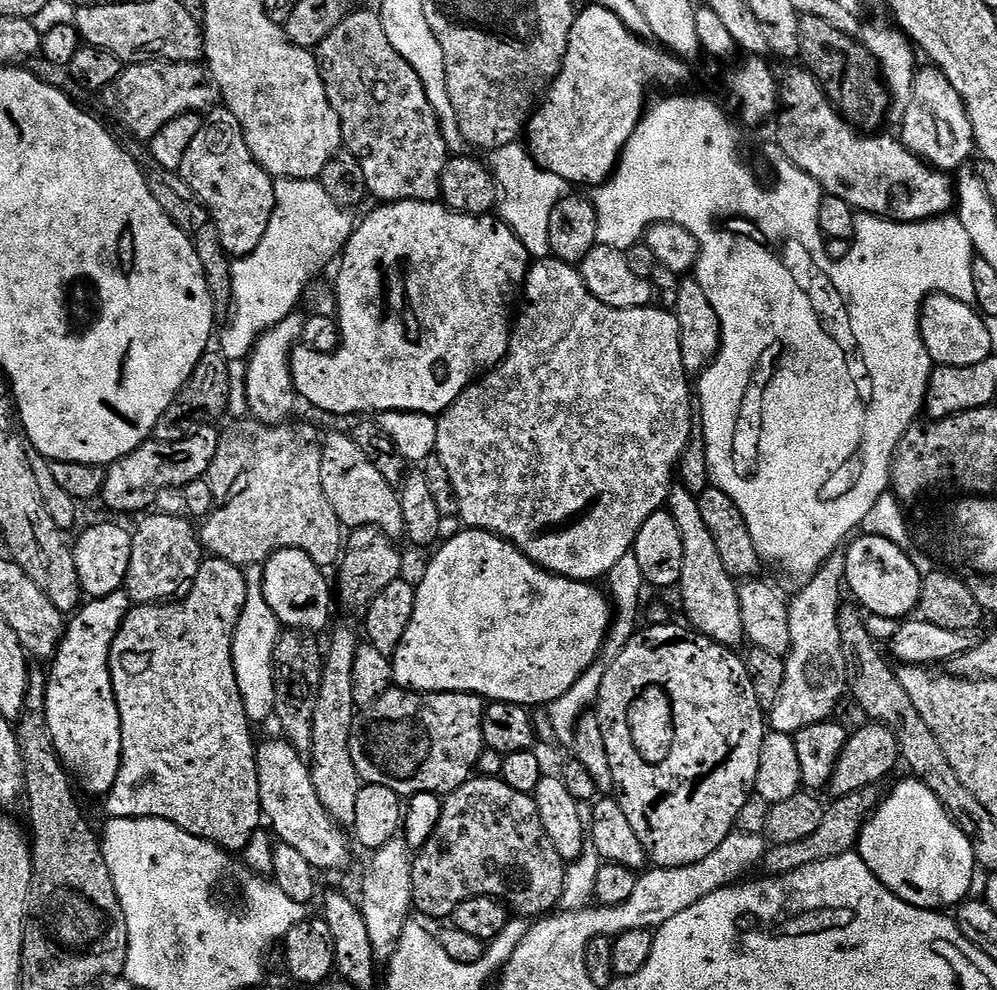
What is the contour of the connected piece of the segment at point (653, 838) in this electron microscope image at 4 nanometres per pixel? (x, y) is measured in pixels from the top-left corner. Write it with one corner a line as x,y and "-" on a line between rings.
674,622
649,627
637,631
622,650
622,654
615,659
614,666
611,666
602,681
600,696
594,708
596,716
602,722
602,738
606,738
606,750
610,754
612,782
615,791
620,791
620,805
622,810
626,810
626,818
630,818
630,826
634,826
634,834
638,834
638,842
642,842
649,861
655,867
681,868
710,858
710,854
714,854
714,850
718,850
718,846
722,846
722,842
726,842
728,835
737,827
736,820
753,799
756,780
759,777
759,759
762,758
763,740
766,735
766,712
760,707
758,694
754,694
747,663
741,657
739,660
731,647
724,647
723,644
699,634
691,627
679,628

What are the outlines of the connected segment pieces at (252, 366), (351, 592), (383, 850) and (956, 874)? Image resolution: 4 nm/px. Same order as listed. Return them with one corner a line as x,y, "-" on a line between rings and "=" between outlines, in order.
299,311
291,312
281,324
260,336
260,341
252,348
245,370
245,398
248,412
265,426
283,424
298,405
296,387
290,371
292,349
300,344
300,335
305,317
=
374,526
353,528
347,533
346,547
338,560
338,586
336,600
344,611
362,616
374,598
390,586
390,582
401,579
404,560
396,549
397,541
=
397,838
371,853
368,873
364,876
364,889
358,895
358,903
366,918
366,930
370,930
370,942
374,946
377,961
387,962
395,950
402,930
410,923
408,912
412,907
412,862
413,853
408,841
=
907,778
884,801
879,801
874,815
861,830
858,851
870,870
898,898
907,904
933,910
952,910
969,899
972,879
978,873
970,838
952,821
952,816
922,781

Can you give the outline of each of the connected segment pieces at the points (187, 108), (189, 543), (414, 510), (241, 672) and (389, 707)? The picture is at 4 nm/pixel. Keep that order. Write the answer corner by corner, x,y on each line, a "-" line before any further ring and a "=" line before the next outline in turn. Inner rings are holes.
194,63
129,64
107,87
102,97
108,103
109,114
130,135
151,142
160,133
162,126
174,122
174,118
185,116
187,112
203,113
213,103
212,96
214,100
214,88
205,69
199,63
=
145,515
141,519
145,520
132,532
130,570
126,570
123,591
127,592
136,606
168,602
179,597
191,585
200,565
206,559
206,553
191,519
183,515
152,515
=
368,418
361,420
364,421
356,429
351,429
351,438
354,442
358,442
358,450
362,450
362,454
366,454
366,458
370,458
370,463
382,473
382,478
386,478
386,482
390,482
394,486
399,486
402,522
404,523
406,540
409,540
412,544
417,544
420,548
429,547
428,549
431,549
441,539
440,523
442,523
442,517
438,506
434,503
434,497
432,497
428,483
426,483
423,471
416,470
404,480
404,475
410,469
410,464
398,452
398,447
386,436
376,422
-
403,480
404,485
401,486
400,483
=
251,564
244,572
244,577
246,606
242,606
242,618
238,618
238,626
234,630
232,657
234,674
238,678
238,690
242,694
248,719
253,725
260,726
263,720
271,721
274,716
274,646
281,638
282,625
274,610
270,610
270,602
266,602
263,564
=
391,687
386,694
382,694
370,705
367,705
357,715
352,724
352,737
350,738
350,758
354,758
354,770
358,770
361,781
364,784
377,784
394,790
402,798
411,798
418,792
434,792
447,794
458,790
465,782
473,779
477,771
481,756
484,755
486,747
483,740
483,714
486,701
482,696
475,696
473,692
414,692
407,688

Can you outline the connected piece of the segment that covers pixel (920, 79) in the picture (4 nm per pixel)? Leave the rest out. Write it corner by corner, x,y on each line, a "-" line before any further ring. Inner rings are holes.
926,64
917,71
911,97
903,108
902,126
898,131
900,142
937,171
955,172
975,153
973,124
968,120
964,100
935,65

